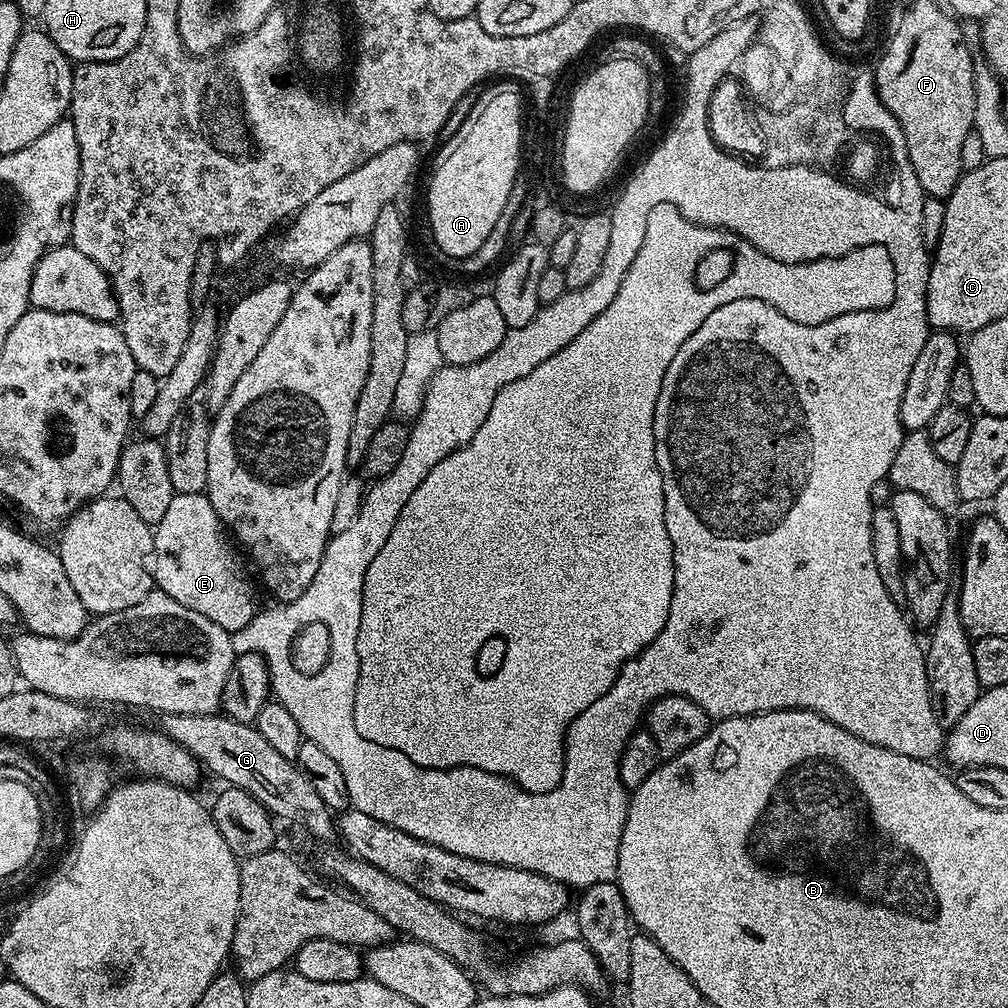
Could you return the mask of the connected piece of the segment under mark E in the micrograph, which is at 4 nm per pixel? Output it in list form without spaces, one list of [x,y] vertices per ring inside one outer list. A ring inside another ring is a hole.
[[[182,493],[172,499],[162,522],[154,525],[153,550],[155,587],[174,602],[182,602],[230,634],[256,617],[258,605],[252,597],[249,569],[207,495]]]

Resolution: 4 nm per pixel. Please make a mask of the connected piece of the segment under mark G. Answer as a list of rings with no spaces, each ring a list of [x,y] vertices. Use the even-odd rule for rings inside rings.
[[[163,714],[159,720],[159,731],[187,749],[207,771],[209,768],[218,779],[224,780],[220,782],[246,790],[258,798],[258,802],[262,802],[264,809],[277,821],[301,824],[310,835],[320,840],[337,839],[338,824],[333,809],[318,798],[314,786],[306,774],[302,774],[296,761],[282,758],[282,754],[278,754],[278,750],[274,750],[274,746],[270,746],[270,742],[266,742],[252,724],[232,720],[227,714]]]

